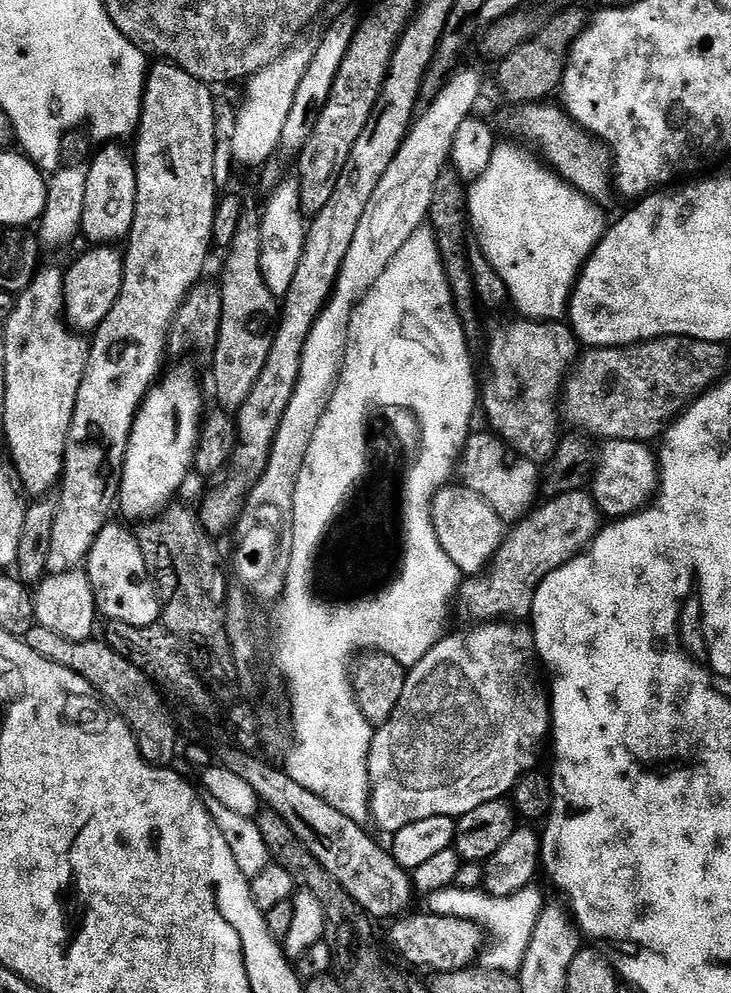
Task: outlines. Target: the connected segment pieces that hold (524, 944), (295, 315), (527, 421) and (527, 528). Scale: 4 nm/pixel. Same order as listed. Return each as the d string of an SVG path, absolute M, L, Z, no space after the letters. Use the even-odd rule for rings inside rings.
M446 886L438 889L440 891L432 896L431 911L438 916L458 917L469 922L493 926L494 934L501 943L497 969L506 974L513 974L512 972L522 967L524 962L527 963L531 942L537 935L544 914L543 894L536 889L536 886L529 886L508 897L495 897L460 887Z
M307 241L303 255L294 274L282 311L278 317L278 327L274 332L272 349L269 352L265 369L262 370L249 400L241 406L238 413L238 443L234 448L234 456L240 459L240 468L244 472L263 470L268 467L272 444L275 442L282 422L283 414L290 404L295 386L299 382L302 370L303 347L314 329L317 318L323 314L332 297L332 289L340 271L343 251L341 245L316 245Z
M516 318L512 322L516 328L496 326L490 334L490 362L495 393L481 405L486 422L491 425L488 426L515 452L532 456L539 449L553 449L557 443L560 424L558 407L562 385L569 371L568 360L575 361L581 355L582 348L571 328L566 332L544 332L544 328L532 328L532 320L527 318ZM508 376L514 376L520 382L520 389L516 392L516 398L500 402L499 397L508 392Z
M559 493L555 497L557 499L542 509L539 507L509 531L482 579L474 578L461 585L459 599L462 598L475 621L529 619L535 611L537 590L545 578L591 545L594 533L601 527L601 513L595 507L586 509L576 504L577 497L573 493Z

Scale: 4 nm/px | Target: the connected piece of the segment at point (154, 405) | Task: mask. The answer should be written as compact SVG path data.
M180 372L177 376L163 377L159 386L144 398L140 411L133 422L132 436L128 448L122 457L124 473L118 479L118 508L132 520L148 520L156 516L176 496L176 491L188 480L188 471L197 463L197 448L200 447L202 421L205 419L204 396L200 393L200 384L188 372Z

